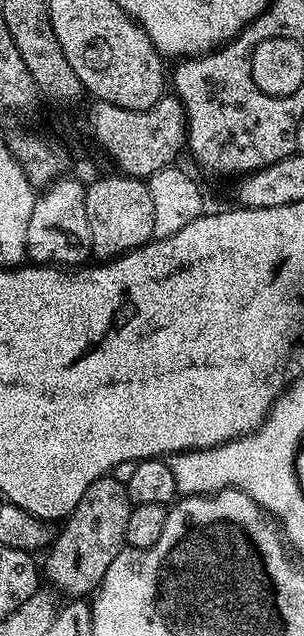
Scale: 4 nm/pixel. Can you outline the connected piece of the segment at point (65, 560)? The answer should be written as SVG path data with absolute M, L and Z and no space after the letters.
M113 475L102 476L84 490L84 498L80 498L69 516L65 517L62 533L53 537L46 564L44 560L44 576L50 579L49 587L55 593L63 592L66 598L86 598L97 589L116 554L127 547L126 531L131 507L125 483L114 479Z

